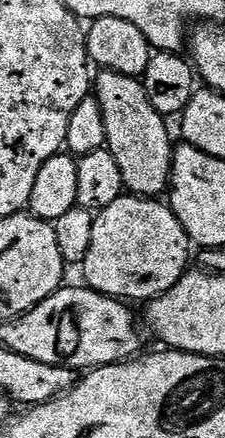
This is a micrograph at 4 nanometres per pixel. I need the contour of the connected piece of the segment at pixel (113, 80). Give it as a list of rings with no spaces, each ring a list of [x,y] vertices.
[[[100,70],[93,79],[93,97],[101,105],[101,117],[105,117],[105,137],[107,146],[105,150],[117,161],[121,168],[124,188],[130,194],[140,197],[159,197],[168,190],[171,180],[171,153],[173,142],[167,132],[168,120],[149,105],[149,97],[145,93],[142,82],[136,76],[122,75],[112,71]]]

